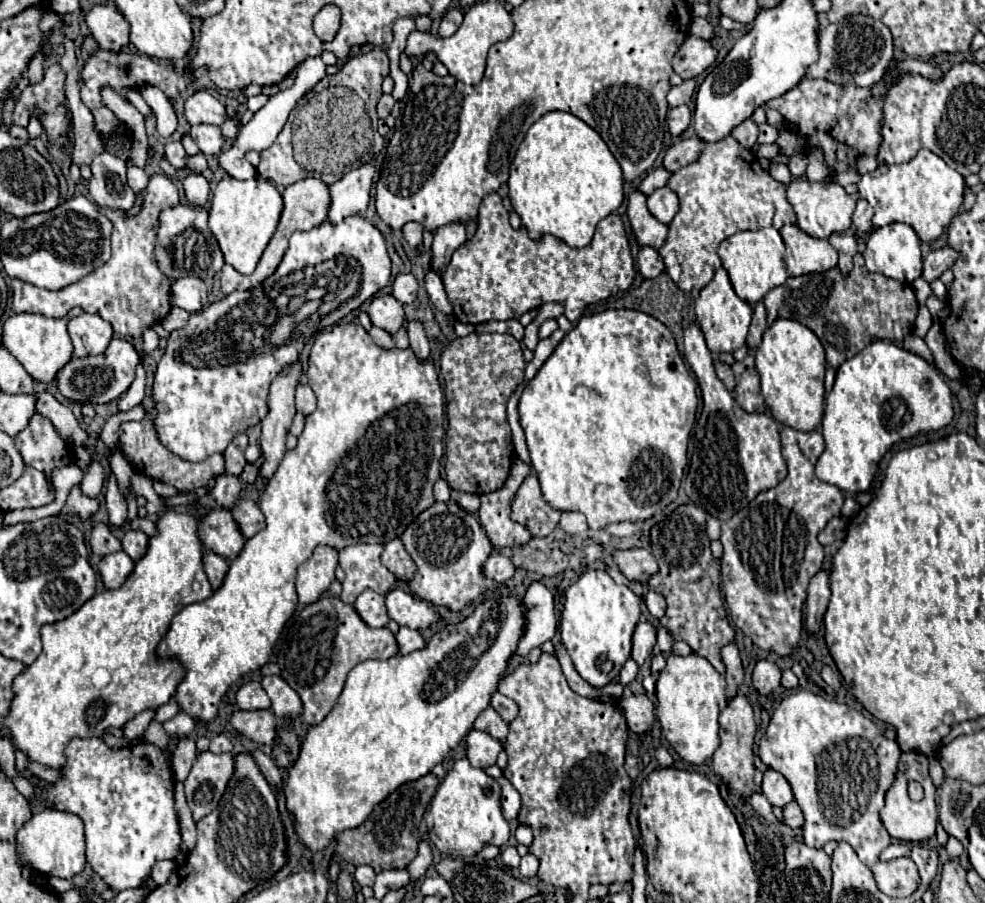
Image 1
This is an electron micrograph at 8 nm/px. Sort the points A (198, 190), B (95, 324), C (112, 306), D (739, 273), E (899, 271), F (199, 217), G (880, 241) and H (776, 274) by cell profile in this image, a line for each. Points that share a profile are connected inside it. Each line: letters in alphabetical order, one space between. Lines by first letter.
A
B
C
D H
E G
F

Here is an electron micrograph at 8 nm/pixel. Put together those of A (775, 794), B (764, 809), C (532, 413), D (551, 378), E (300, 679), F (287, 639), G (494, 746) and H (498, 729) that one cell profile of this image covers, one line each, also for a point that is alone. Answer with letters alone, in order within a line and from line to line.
A
B
C D
E F
G
H

